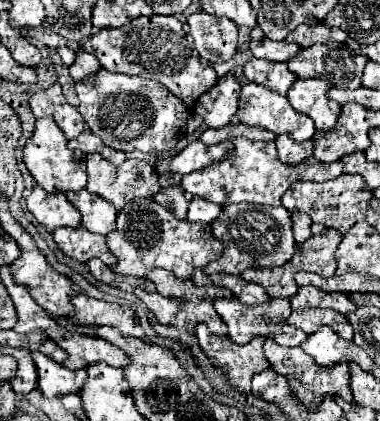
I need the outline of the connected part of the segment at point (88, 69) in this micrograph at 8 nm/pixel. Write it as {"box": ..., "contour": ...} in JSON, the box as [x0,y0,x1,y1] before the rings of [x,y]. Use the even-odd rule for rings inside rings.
{"box":[67,42,101,82],"contour":[[[67,42],[67,46],[71,50],[77,52],[77,60],[73,66],[69,66],[69,74],[71,78],[77,82],[77,80],[87,80],[87,78],[93,78],[97,74],[97,70],[101,68],[99,60],[93,56],[93,54],[87,54],[85,50],[81,50],[79,44],[75,42]]]}

